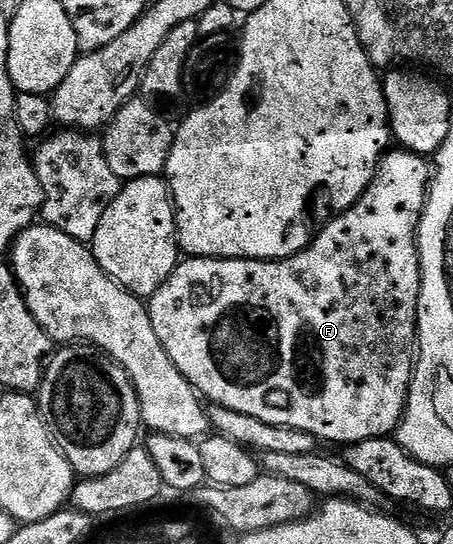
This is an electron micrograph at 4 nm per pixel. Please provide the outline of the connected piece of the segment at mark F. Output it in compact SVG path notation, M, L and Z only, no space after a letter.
M408 150L393 151L386 151L385 155L382 156L380 164L377 165L377 173L373 176L373 181L367 186L367 190L359 198L359 202L351 205L346 212L334 215L332 217L334 220L318 236L316 233L302 252L296 252L293 256L286 258L286 260L207 260L204 258L185 258L178 263L177 269L169 275L169 280L163 282L163 286L159 286L159 290L155 290L153 296L148 297L147 307L151 318L151 326L155 326L155 334L163 346L163 350L167 350L171 362L175 362L175 366L185 375L187 382L193 385L206 401L208 401L207 399L213 400L209 402L212 402L216 407L230 408L239 414L251 414L251 418L259 418L268 424L303 430L307 434L317 437L318 441L325 442L325 440L330 440L333 444L341 444L340 446L358 444L364 440L379 438L380 436L389 438L396 433L397 427L401 425L405 415L405 404L409 401L409 383L413 380L415 345L417 343L417 307L419 306L419 294L421 293L421 259L417 253L417 227L421 221L422 214L425 212L425 202L431 183L431 168L430 165L429 168L425 165L428 164L426 157L418 156L416 152Z

